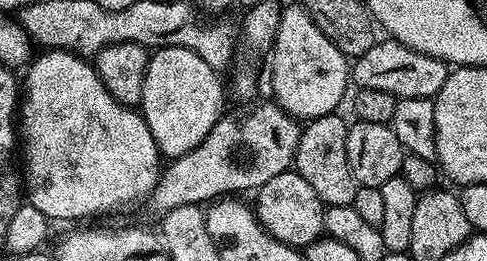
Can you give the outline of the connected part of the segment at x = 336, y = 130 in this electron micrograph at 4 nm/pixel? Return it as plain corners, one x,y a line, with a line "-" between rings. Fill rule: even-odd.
337,112
329,113
323,117
315,117
307,120
302,125
300,143
294,152
293,168
304,179
308,179
308,184
312,186
312,191
316,191
316,195
320,195
323,205
329,207
331,205
354,204
354,196
359,184
354,180
348,163
348,123
344,119
340,119

